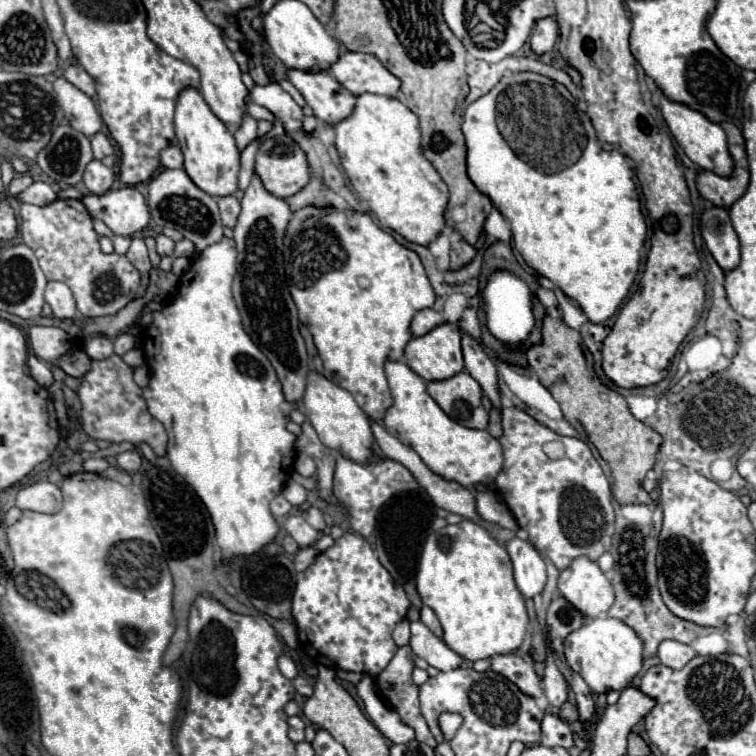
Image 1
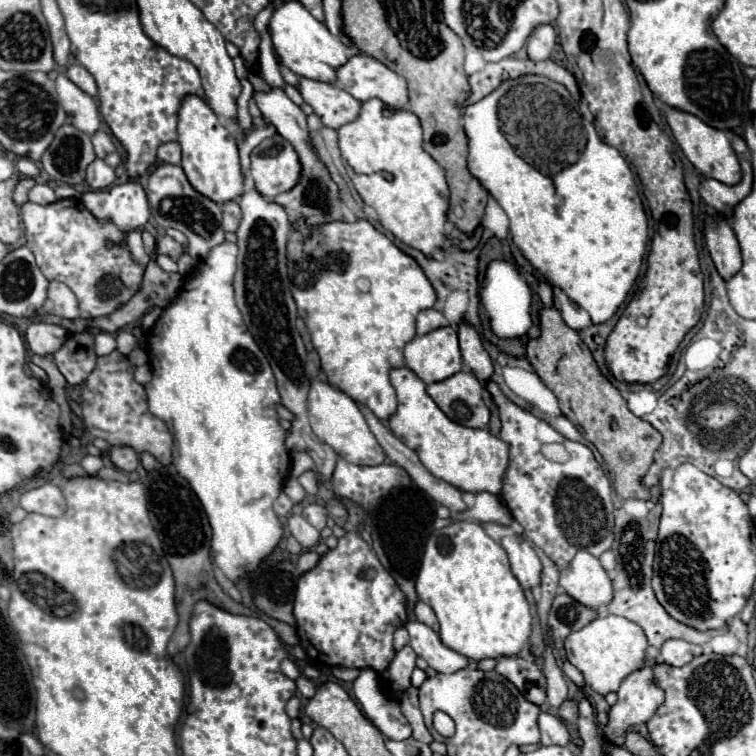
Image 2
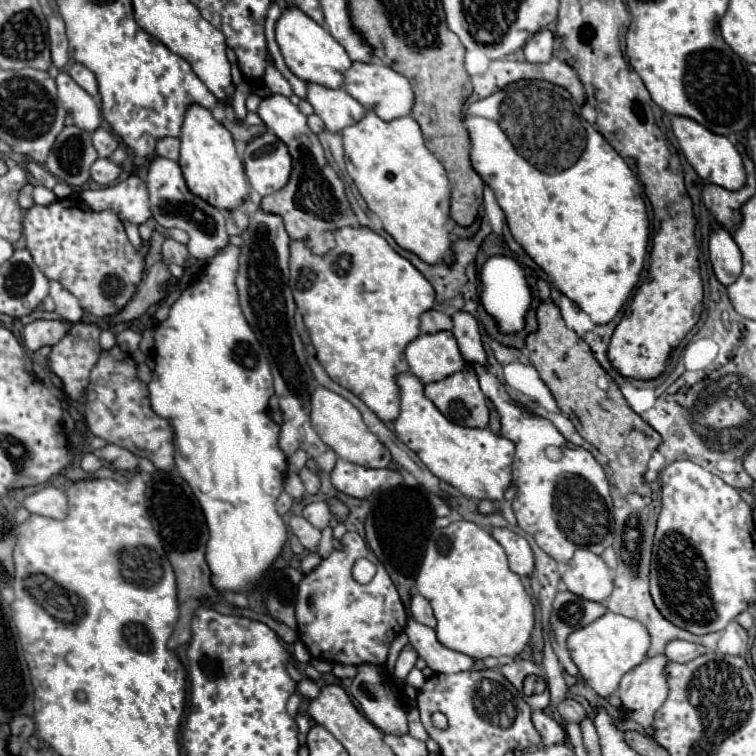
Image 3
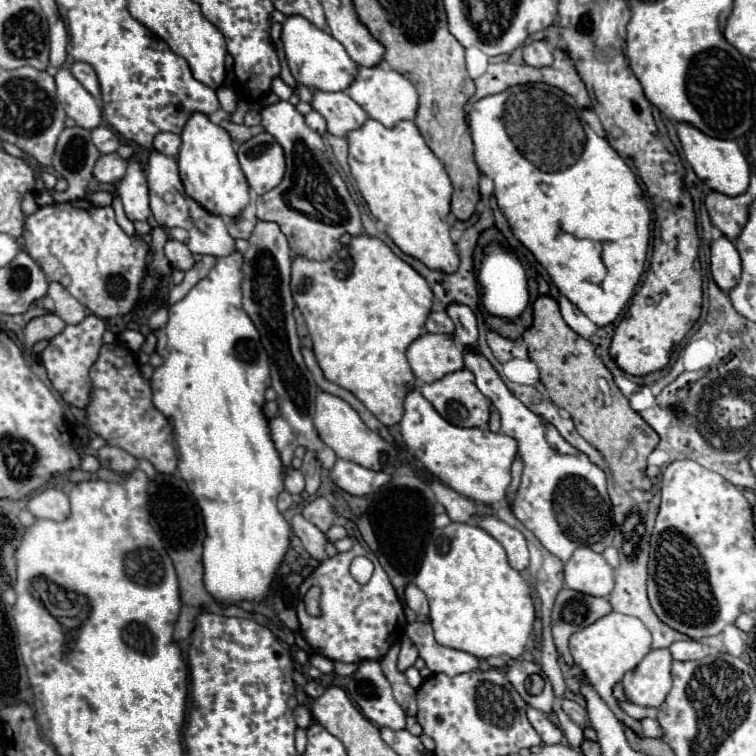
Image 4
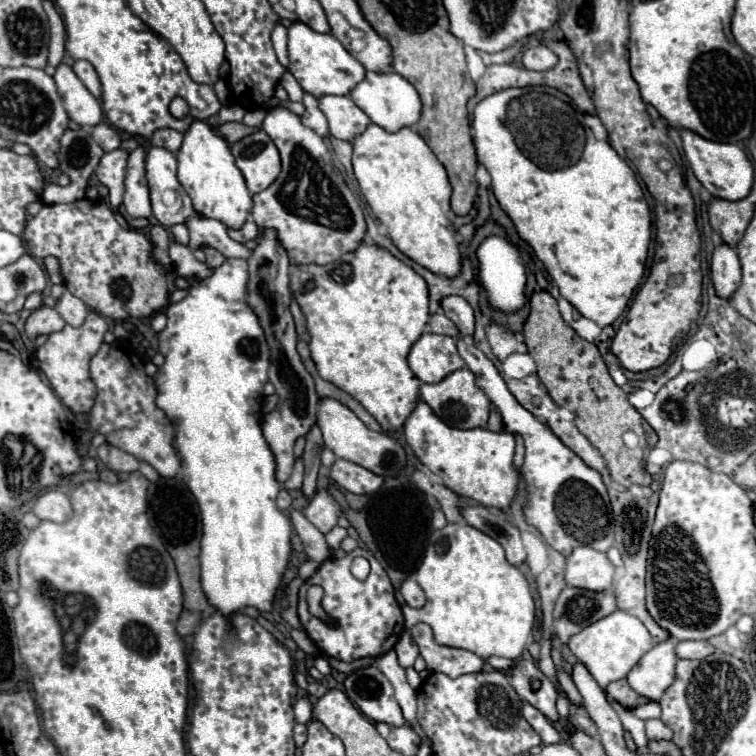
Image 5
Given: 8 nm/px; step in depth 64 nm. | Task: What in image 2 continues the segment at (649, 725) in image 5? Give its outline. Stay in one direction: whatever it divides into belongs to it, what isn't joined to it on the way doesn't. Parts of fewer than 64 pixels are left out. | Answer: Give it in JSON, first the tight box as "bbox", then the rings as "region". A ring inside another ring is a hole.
{"bbox":[602,666,664,746],"region":[[[642,666],[640,670],[628,674],[618,690],[618,702],[610,708],[608,724],[602,736],[618,746],[624,744],[626,728],[634,724],[646,724],[656,708],[664,702],[664,690],[656,684],[652,668]]]}

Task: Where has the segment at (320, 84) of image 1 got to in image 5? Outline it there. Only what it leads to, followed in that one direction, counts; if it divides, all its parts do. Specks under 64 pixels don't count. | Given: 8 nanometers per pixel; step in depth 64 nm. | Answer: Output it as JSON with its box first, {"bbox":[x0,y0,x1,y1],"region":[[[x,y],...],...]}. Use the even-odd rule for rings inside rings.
{"bbox":[320,96,370,140],"region":[[[322,96],[320,110],[328,118],[330,134],[338,140],[354,140],[370,124],[370,118],[350,100],[350,96]]]}

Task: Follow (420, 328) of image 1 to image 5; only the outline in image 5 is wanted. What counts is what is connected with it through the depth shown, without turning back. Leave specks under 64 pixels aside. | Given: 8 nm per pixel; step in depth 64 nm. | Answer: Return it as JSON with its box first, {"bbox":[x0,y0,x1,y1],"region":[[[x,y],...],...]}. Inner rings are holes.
{"bbox":[428,314,460,336],"region":[[[434,314],[430,316],[430,324],[428,324],[428,330],[434,332],[434,334],[446,334],[446,336],[460,336],[460,330],[456,328],[456,324],[444,316],[444,314]]]}

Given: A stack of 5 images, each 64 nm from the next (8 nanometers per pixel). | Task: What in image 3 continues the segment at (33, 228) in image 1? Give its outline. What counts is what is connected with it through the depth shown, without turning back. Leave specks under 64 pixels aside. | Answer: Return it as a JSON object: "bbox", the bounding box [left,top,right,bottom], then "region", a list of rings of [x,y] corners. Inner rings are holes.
{"bbox":[24,198,144,318],"region":[[[80,198],[26,210],[24,238],[26,250],[46,278],[58,280],[92,316],[104,318],[120,312],[142,280],[144,252],[130,244],[118,216],[114,212],[92,212]]]}

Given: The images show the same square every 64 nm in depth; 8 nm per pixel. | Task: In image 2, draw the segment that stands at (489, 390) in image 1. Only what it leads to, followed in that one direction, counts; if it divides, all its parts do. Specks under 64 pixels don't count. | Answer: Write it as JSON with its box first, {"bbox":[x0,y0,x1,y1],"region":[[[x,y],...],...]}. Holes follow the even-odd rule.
{"bbox":[458,320,494,384],"region":[[[460,320],[460,324],[458,324],[458,342],[460,342],[460,352],[462,352],[464,364],[478,376],[478,380],[482,384],[486,380],[490,380],[492,370],[494,370],[492,360],[490,360],[488,352],[484,350],[476,328],[472,328],[472,324],[468,324],[466,320]]]}

